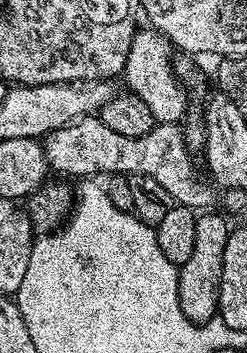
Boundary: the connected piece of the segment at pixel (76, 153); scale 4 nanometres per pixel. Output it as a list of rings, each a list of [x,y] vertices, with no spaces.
[[[93,115],[56,129],[43,138],[42,144],[48,168],[53,174],[65,173],[75,179],[92,179],[97,176],[95,173],[125,174],[128,177],[150,175],[150,179],[169,191],[177,204],[191,209],[206,209],[214,199],[213,184],[206,177],[196,175],[183,130],[174,124],[153,124],[146,135],[131,137],[110,131],[99,116]]]

